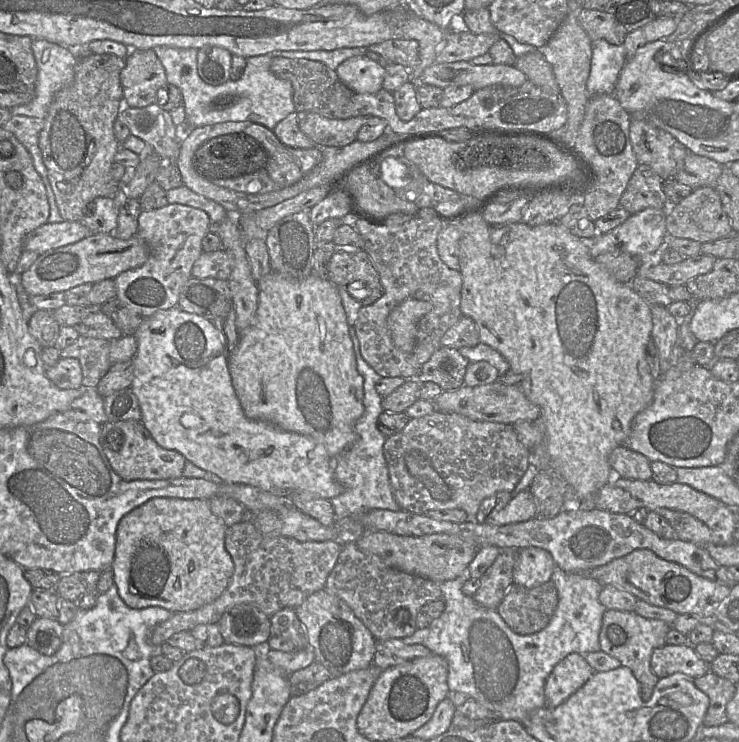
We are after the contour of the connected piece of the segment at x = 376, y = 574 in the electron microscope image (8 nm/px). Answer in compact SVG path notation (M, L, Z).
M355 541L342 545L325 589L350 607L376 641L403 639L413 635L418 629L416 618L420 608L426 603L443 598L436 582L386 565L378 556L360 551Z

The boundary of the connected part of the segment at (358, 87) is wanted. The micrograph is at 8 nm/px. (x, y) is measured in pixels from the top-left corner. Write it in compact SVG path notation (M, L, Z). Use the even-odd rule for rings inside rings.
M354 56L341 63L336 73L354 92L374 94L382 88L385 68L367 56Z

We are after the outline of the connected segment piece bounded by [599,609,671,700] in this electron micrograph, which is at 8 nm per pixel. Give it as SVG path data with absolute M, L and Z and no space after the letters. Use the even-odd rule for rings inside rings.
M607 609L602 618L599 633L600 650L616 658L621 666L629 668L639 683L643 700L648 700L659 678L651 670L651 656L656 648L666 644L666 635L671 626L662 620L648 619L635 611Z

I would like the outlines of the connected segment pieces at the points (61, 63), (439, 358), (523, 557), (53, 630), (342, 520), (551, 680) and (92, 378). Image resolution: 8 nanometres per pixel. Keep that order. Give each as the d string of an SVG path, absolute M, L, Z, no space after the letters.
M33 39L31 48L38 68L35 97L10 111L45 119L55 95L73 82L78 59L74 51L44 39Z
M441 345L422 365L416 378L420 382L434 382L443 391L456 390L464 385L469 363L458 349Z
M538 547L517 551L517 562L513 570L515 584L533 588L551 580L556 564L550 552Z
M37 617L27 628L27 644L39 653L51 656L61 644L63 626L57 619Z
M349 326L349 334L353 343L357 370L364 379L364 413L355 424L355 442L334 459L334 475L344 491L329 500L336 515L336 526L343 527L344 531L350 531L352 536L360 538L367 531L358 523L357 517L372 509L387 509L400 511L390 485L390 478L383 446L386 436L377 427L379 415L384 411L382 408L383 397L376 391L376 383L382 378L363 359L359 341L352 326Z
M579 653L562 659L545 681L545 707L555 708L579 690L594 674L594 670Z
M80 336L70 346L60 351L61 358L76 358L82 368L82 385L97 387L112 366L109 353L112 341Z

